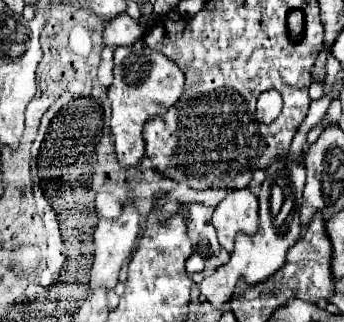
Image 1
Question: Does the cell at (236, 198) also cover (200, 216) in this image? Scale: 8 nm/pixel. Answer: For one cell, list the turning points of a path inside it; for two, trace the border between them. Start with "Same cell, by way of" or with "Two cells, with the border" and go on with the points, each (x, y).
Two cells, with the border (214, 208), (214, 213), (212, 214), (213, 227), (216, 229), (218, 240), (221, 244), (221, 247), (224, 250), (227, 250), (230, 254)

